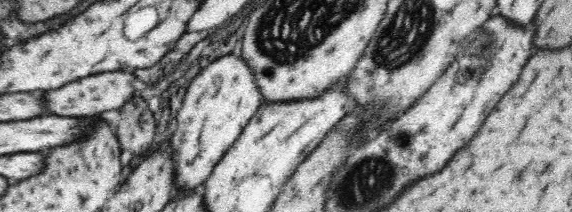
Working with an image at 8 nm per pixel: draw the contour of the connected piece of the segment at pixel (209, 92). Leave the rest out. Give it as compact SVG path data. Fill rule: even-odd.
M226 53L205 66L190 82L182 102L183 107L179 109L175 118L173 137L168 144L173 153L171 157L174 163L175 191L184 193L201 188L229 147L238 140L246 124L253 119L263 102L261 91L253 76L253 68L247 66L241 55L235 56L233 53Z

